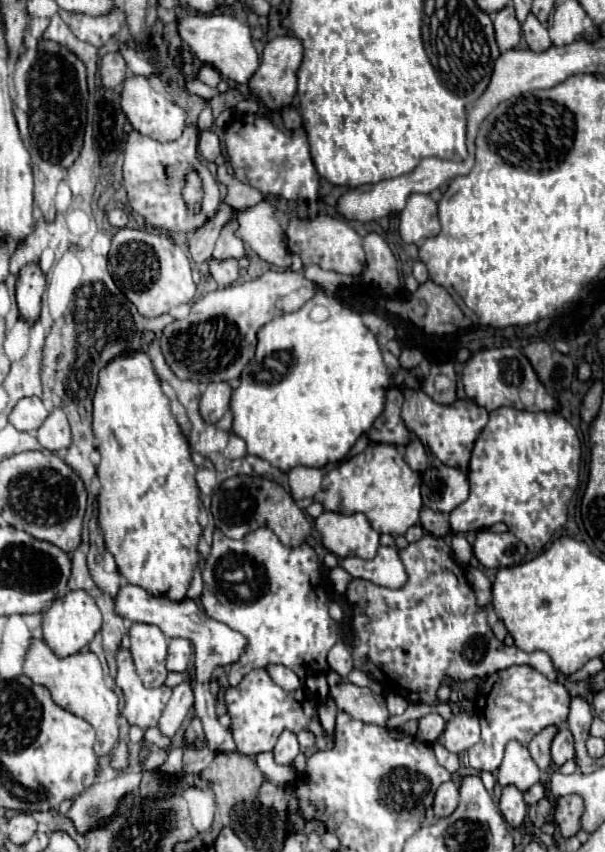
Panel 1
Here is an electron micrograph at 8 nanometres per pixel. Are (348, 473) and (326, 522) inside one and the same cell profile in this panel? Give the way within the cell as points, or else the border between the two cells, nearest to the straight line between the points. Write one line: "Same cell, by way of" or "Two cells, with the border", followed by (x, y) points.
Two cells, with the border (325, 511), (343, 513), (343, 515), (363, 513), (363, 515), (367, 516), (373, 529), (376, 529), (377, 533), (380, 534)

